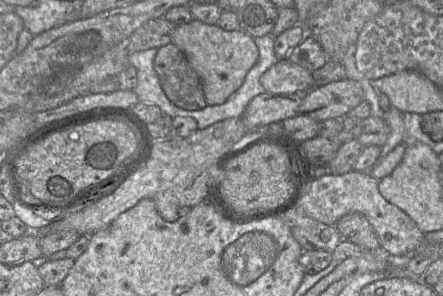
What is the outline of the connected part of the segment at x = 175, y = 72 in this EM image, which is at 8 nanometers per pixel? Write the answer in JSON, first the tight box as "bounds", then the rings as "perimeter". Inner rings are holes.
{"bounds":[154,43,207,110],"perimeter":[[[173,43],[157,48],[154,69],[166,97],[185,110],[207,106],[202,83],[184,53]]]}

